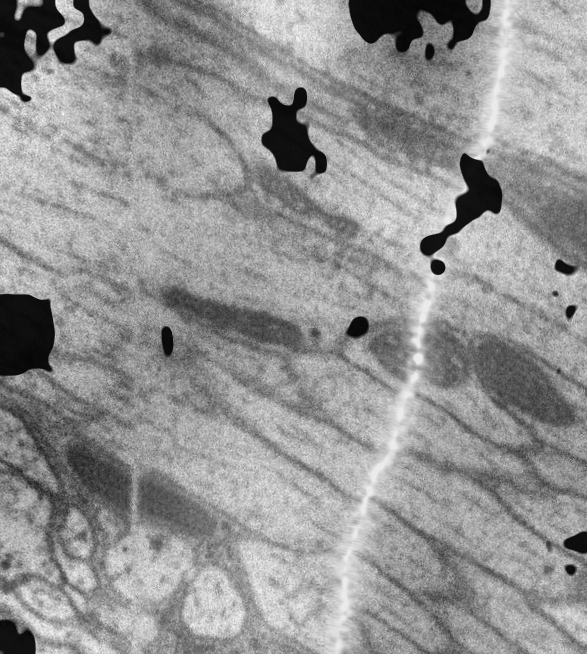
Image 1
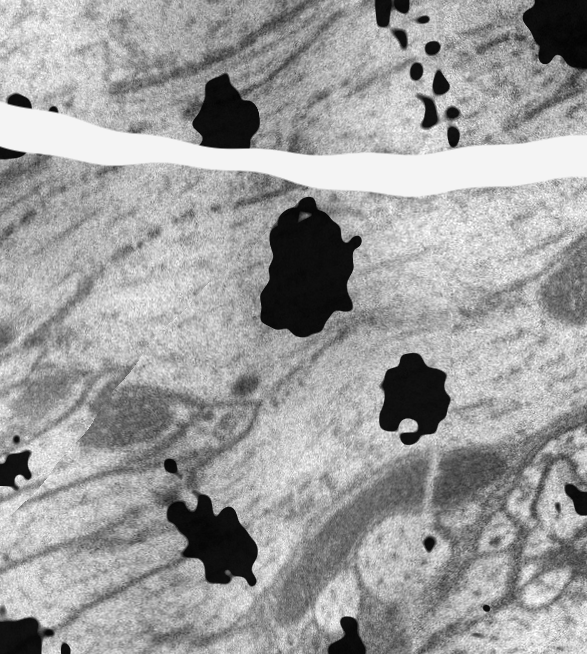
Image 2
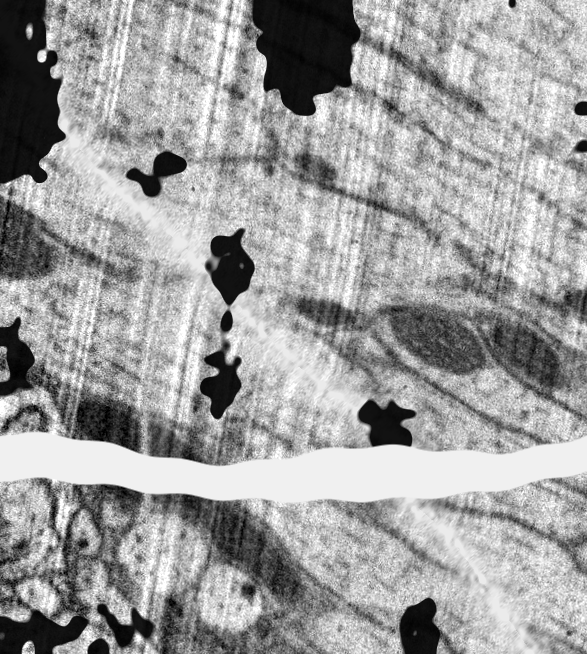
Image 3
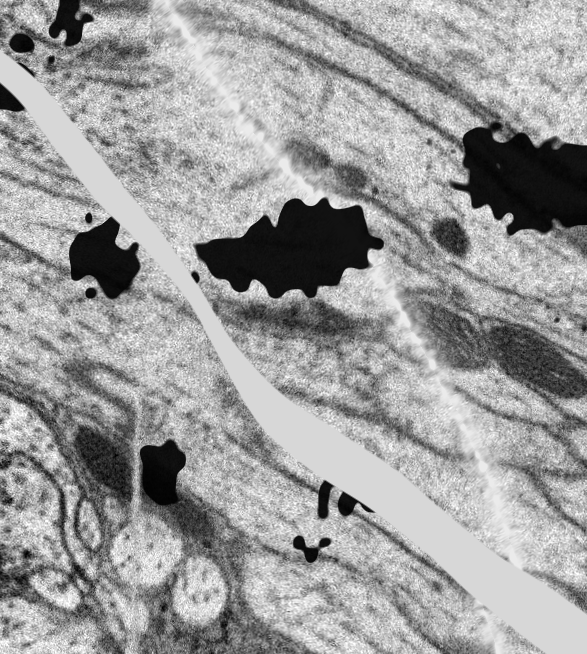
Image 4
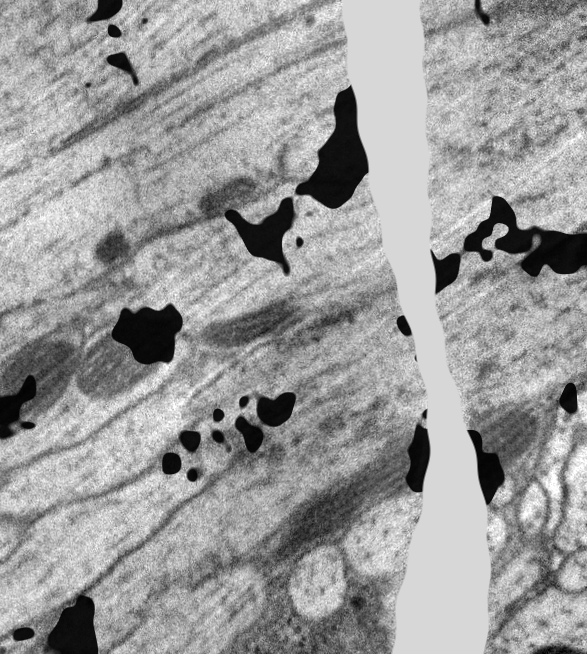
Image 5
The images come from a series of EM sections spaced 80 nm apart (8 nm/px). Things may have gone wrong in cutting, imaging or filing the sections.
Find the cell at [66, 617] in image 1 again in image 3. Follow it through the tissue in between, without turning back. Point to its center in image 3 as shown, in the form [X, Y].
[37, 593]

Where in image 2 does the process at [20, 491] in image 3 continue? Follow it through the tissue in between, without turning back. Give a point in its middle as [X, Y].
[565, 509]

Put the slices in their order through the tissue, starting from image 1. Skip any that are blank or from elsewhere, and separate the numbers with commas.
1, 4, 5, 3, 2

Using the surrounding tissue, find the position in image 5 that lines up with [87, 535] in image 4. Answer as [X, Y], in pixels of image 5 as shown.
[535, 523]

